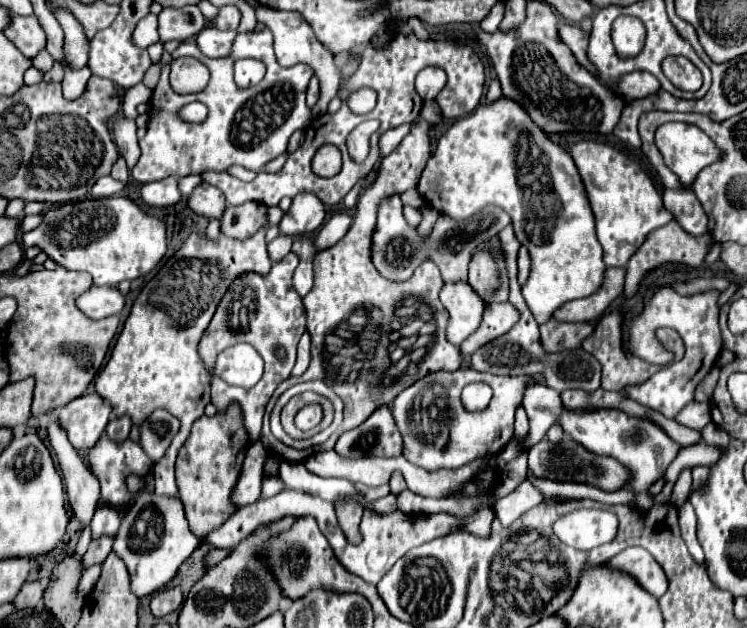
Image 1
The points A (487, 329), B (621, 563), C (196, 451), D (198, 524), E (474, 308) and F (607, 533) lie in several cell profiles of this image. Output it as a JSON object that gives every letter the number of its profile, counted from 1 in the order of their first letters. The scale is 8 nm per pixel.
{"A":1,"B":2,"C":3,"D":3,"E":4,"F":5}

